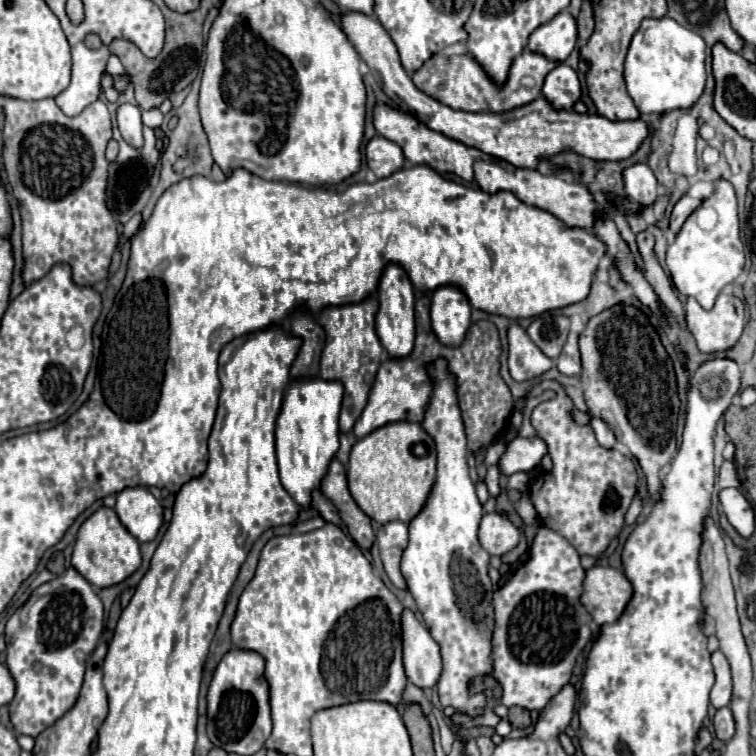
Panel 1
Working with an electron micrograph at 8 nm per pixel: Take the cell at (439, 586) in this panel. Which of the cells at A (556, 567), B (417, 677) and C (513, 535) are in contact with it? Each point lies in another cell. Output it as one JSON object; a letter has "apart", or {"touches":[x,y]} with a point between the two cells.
{"A":{"touches":[493,631]},"B":{"touches":[438,646]},"C":{"touches":[478,537]}}

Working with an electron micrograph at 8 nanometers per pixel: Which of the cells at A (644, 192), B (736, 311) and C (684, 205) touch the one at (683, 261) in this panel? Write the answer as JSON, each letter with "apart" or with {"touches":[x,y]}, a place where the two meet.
{"A":"apart","B":{"touches":[701,305]},"C":{"touches":[687,217]}}

